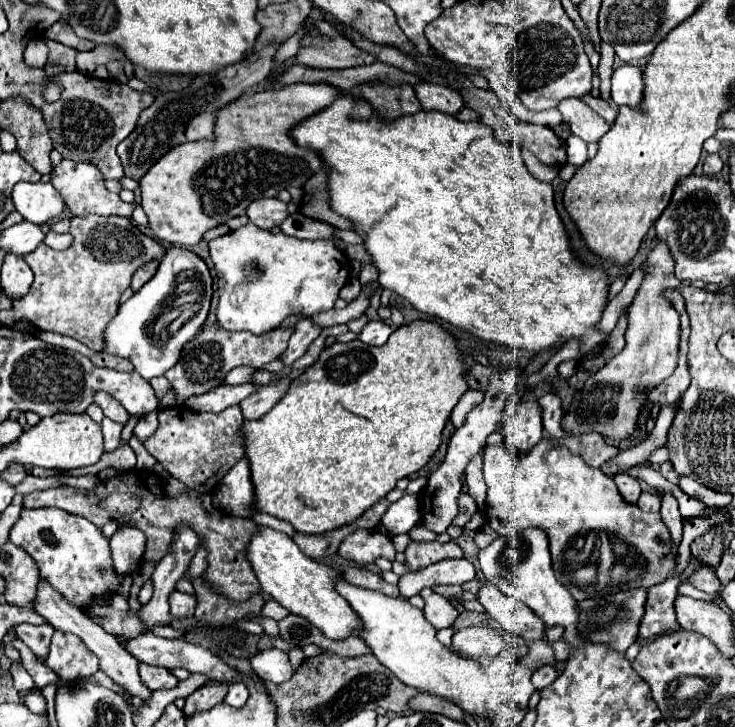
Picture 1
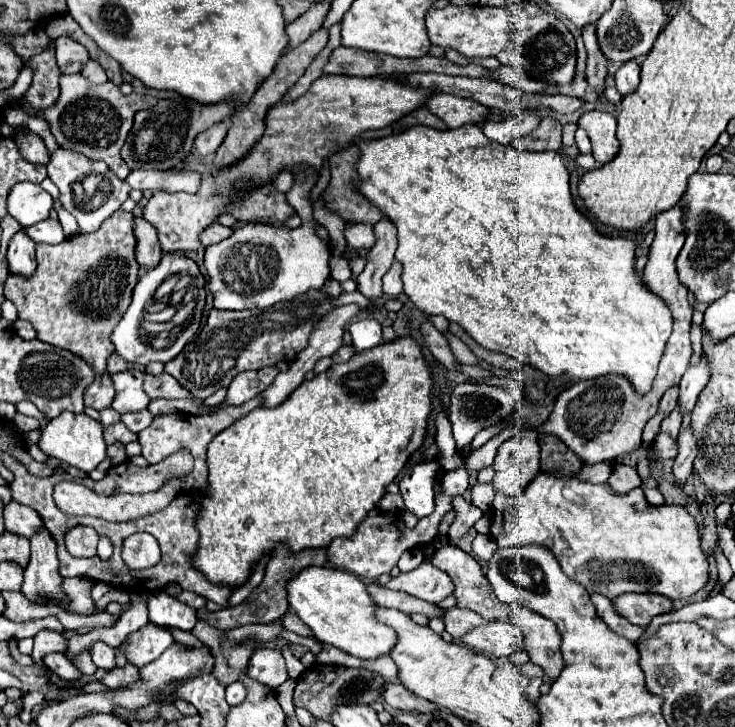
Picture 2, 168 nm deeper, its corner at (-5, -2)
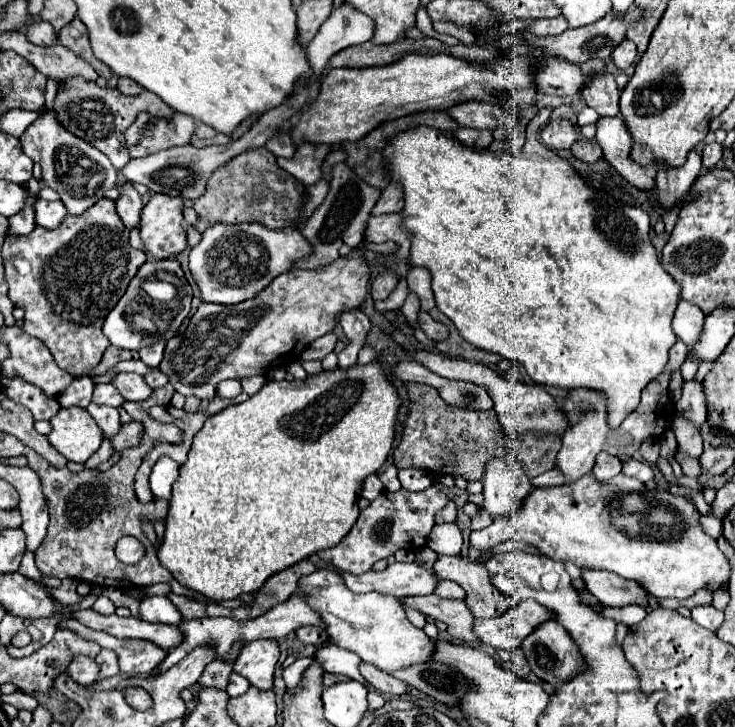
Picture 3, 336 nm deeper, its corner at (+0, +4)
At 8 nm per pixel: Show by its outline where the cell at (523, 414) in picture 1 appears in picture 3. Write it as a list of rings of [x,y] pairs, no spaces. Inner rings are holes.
[[[493,457],[483,473],[483,507],[491,517],[513,515],[531,493],[531,479],[523,465],[511,465],[505,457]]]

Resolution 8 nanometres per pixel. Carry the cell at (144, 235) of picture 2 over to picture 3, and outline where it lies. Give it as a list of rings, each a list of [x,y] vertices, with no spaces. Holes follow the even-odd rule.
[[[125,183],[123,191],[121,191],[121,197],[115,203],[117,203],[117,215],[121,217],[125,227],[129,231],[139,229],[143,203],[141,203],[141,195],[131,187],[131,183]]]

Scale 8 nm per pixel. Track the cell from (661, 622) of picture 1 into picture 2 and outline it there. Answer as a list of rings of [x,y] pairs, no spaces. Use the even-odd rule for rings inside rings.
[[[624,593],[612,599],[618,615],[628,619],[634,625],[648,625],[656,615],[672,611],[672,601],[664,595],[642,595],[642,593]]]

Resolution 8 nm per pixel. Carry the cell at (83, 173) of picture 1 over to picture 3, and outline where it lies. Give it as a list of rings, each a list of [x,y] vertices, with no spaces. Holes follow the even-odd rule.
[[[53,111],[45,113],[33,125],[29,125],[19,141],[23,145],[23,153],[41,165],[43,181],[47,187],[59,193],[69,215],[77,217],[85,213],[85,209],[93,207],[99,199],[105,197],[105,191],[117,187],[117,171],[109,157],[63,129]]]

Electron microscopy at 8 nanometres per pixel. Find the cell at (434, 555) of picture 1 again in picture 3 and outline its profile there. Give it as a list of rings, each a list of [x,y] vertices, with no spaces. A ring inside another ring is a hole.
[[[439,555],[433,569],[437,571],[437,577],[455,581],[465,589],[465,603],[469,605],[473,617],[489,619],[499,617],[507,609],[515,605],[511,597],[505,597],[499,589],[495,589],[487,577],[485,565],[479,561],[467,561],[463,555],[457,557],[445,557]]]

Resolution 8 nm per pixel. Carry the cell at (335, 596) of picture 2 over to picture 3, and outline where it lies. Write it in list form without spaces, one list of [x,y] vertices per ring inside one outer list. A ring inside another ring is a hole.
[[[317,569],[301,577],[297,595],[303,597],[319,615],[323,631],[333,645],[357,653],[365,663],[371,663],[385,673],[415,663],[427,663],[433,653],[433,641],[423,633],[423,629],[417,629],[407,619],[405,607],[397,597],[385,597],[377,591],[357,595],[345,585],[337,571]]]

